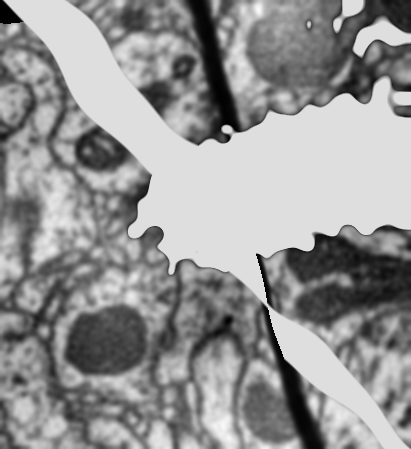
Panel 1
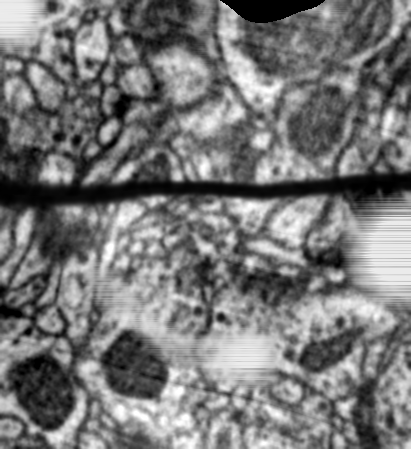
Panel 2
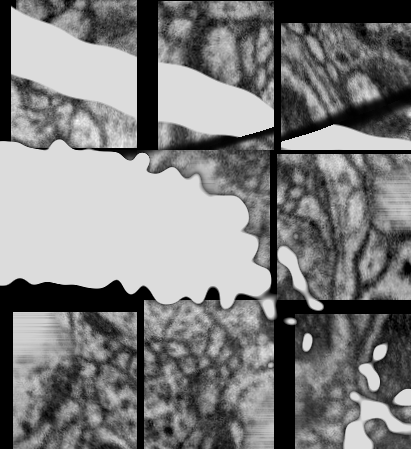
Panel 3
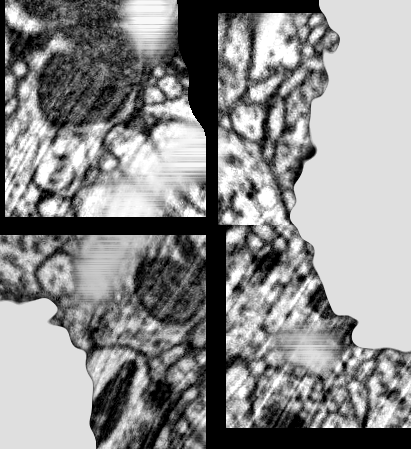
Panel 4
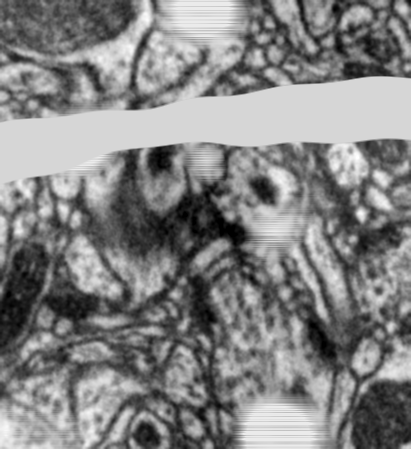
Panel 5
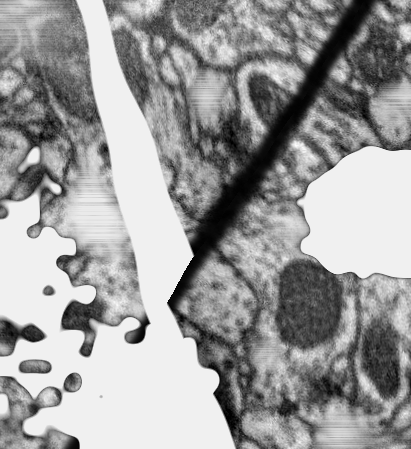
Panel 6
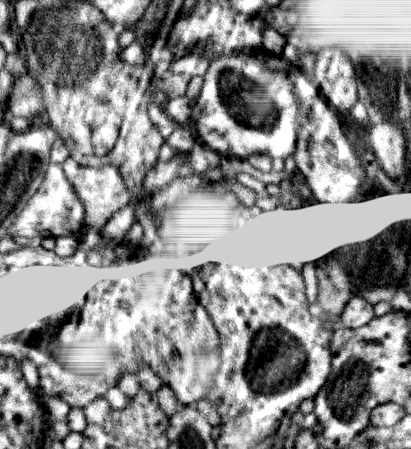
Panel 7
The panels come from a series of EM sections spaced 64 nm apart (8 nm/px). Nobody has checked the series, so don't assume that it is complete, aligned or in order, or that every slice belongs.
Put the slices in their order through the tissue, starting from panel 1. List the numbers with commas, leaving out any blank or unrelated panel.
1, 4, 6, 7, 2, 3, 5

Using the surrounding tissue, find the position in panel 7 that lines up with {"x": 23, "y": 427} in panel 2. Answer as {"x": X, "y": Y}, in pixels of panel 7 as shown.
{"x": 369, "y": 415}

